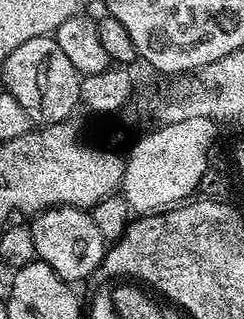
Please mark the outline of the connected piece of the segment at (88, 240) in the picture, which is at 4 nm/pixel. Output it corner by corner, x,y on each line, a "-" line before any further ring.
48,207
32,216
28,226
31,238
35,240
37,259
51,265
51,269
55,269
64,283
77,285
80,279
98,274
100,265
105,260
107,244
88,210
80,207

